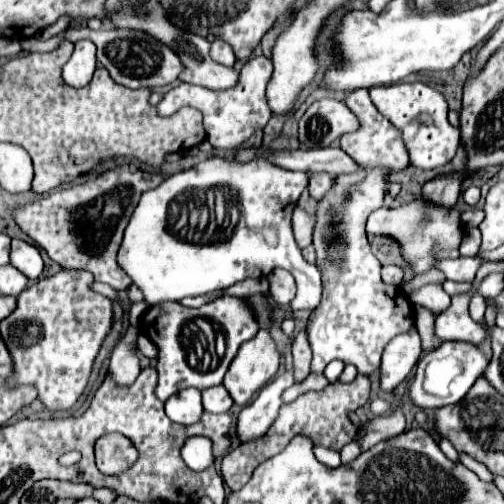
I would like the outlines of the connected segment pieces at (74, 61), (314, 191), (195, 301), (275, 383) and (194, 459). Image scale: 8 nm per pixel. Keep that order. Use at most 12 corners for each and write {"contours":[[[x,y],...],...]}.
{"contours":[[[74,44],[64,82],[86,86],[96,68],[96,46]],[[312,174],[308,192],[314,200],[332,188],[328,174]],[[220,292],[206,296],[187,297],[179,303],[185,307],[198,308],[212,300]],[[278,374],[240,412],[236,436],[260,438],[278,418],[282,392],[294,380]],[[188,438],[182,458],[200,472],[214,462],[212,442]]]}

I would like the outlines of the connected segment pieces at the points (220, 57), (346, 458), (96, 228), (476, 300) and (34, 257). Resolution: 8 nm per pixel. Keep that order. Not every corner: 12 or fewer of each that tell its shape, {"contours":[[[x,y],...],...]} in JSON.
{"contours":[[[220,38],[212,42],[210,58],[222,66],[234,66],[232,48]],[[354,442],[340,450],[342,464],[360,456],[360,446]],[[122,166],[14,212],[62,268],[114,290],[140,196],[162,176]],[[476,293],[469,304],[470,316],[479,324],[486,304]],[[12,240],[10,264],[30,280],[40,278],[44,262],[38,248]]]}

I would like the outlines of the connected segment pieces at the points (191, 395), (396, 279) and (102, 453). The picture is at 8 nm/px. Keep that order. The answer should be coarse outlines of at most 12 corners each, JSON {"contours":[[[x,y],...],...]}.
{"contours":[[[180,390],[166,402],[168,418],[196,424],[204,408],[200,390]],[[382,266],[382,280],[400,286],[402,268]],[[122,434],[96,442],[96,466],[104,474],[128,470],[138,450]]]}

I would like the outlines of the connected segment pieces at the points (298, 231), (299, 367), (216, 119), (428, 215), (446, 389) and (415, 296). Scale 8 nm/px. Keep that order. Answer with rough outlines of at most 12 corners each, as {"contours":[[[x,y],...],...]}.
{"contours":[[[302,206],[292,214],[294,236],[300,248],[312,244],[316,216]],[[306,332],[292,344],[294,374],[302,382],[310,374],[312,350]],[[270,60],[244,64],[236,88],[180,82],[156,110],[204,114],[208,142],[238,150],[272,116],[264,94]],[[414,202],[378,208],[366,232],[402,242],[416,274],[434,252],[458,248],[456,210]],[[448,340],[416,366],[410,398],[422,410],[456,404],[488,358]],[[440,284],[410,292],[410,302],[428,310],[446,310],[450,296]]]}

